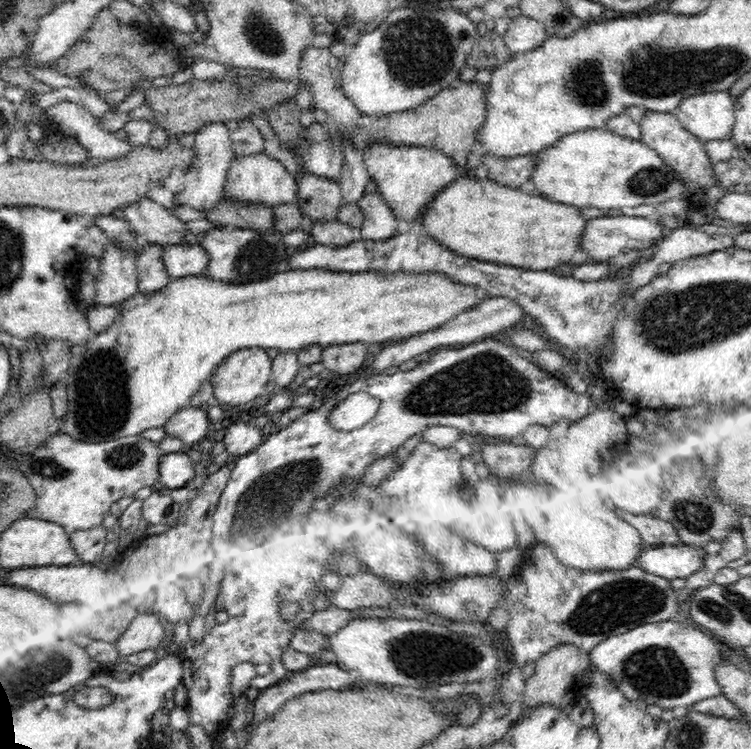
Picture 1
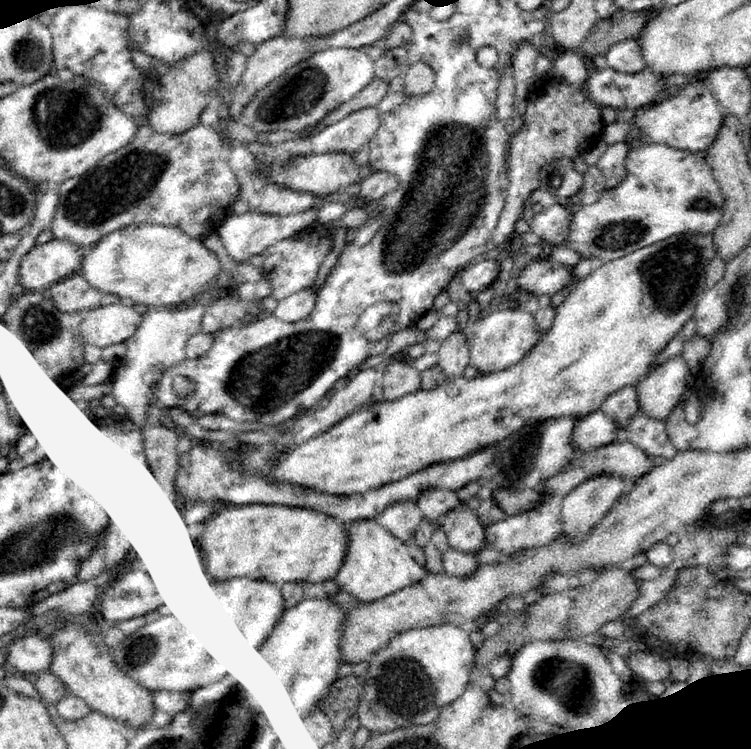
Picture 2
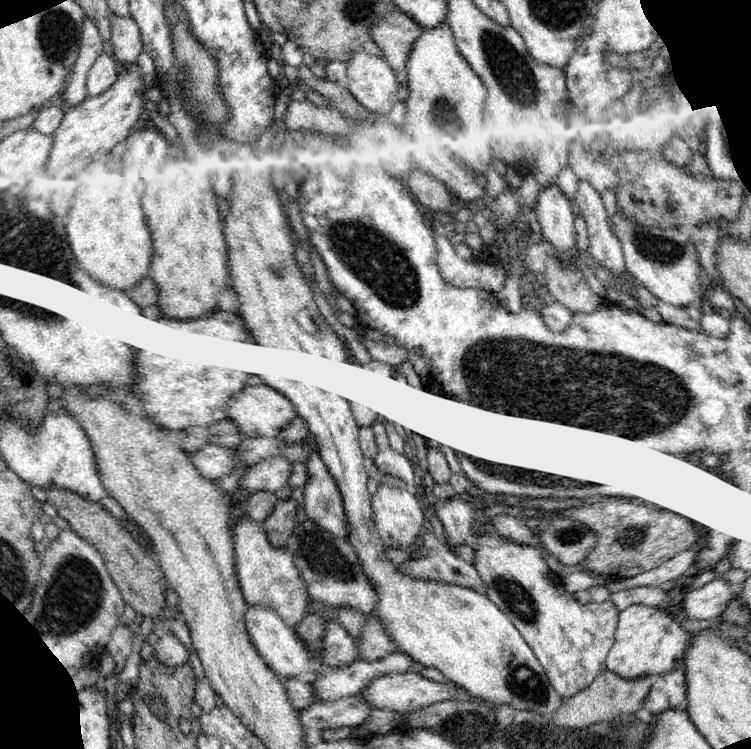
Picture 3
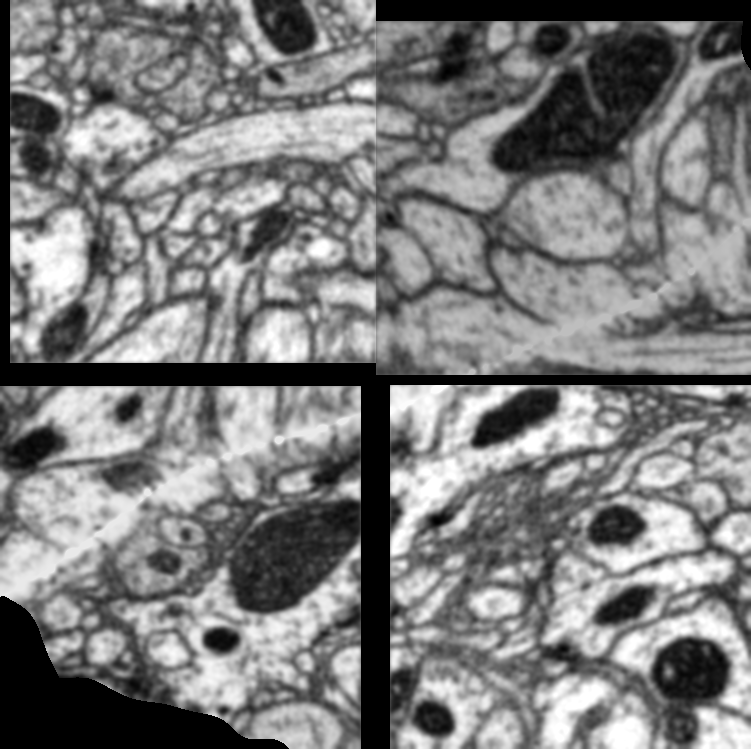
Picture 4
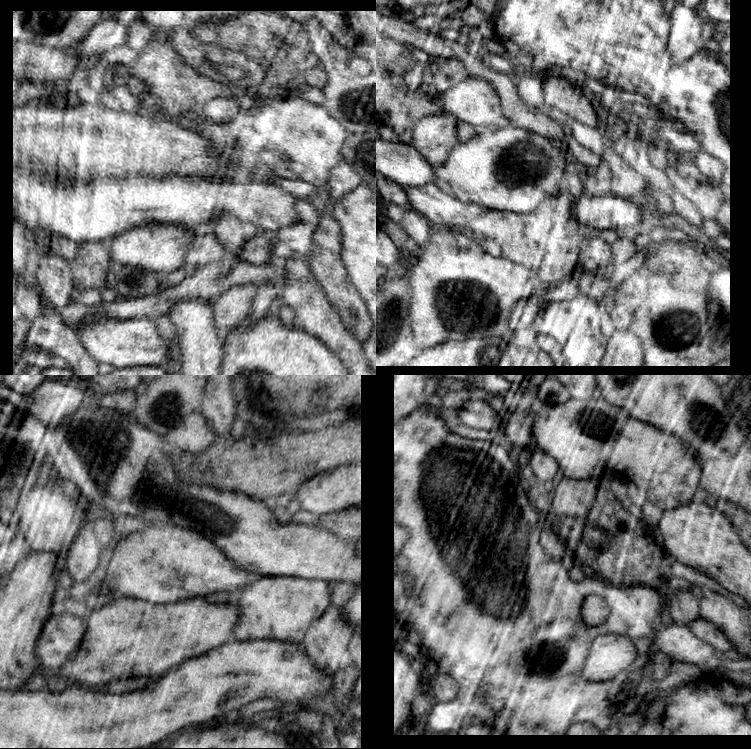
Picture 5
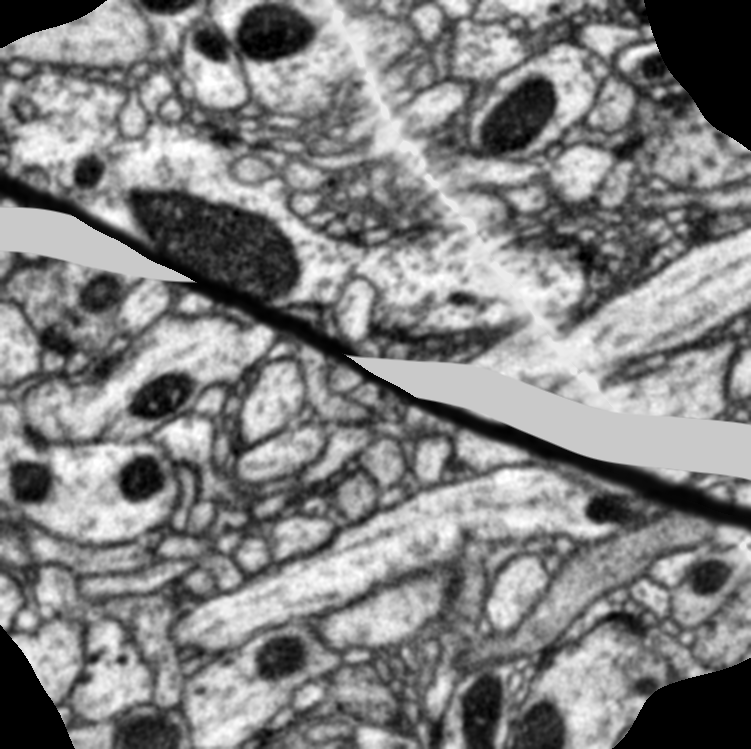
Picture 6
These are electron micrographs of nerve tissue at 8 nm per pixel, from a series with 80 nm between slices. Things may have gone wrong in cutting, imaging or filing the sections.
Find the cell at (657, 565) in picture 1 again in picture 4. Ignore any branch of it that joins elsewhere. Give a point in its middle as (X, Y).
(741, 530)

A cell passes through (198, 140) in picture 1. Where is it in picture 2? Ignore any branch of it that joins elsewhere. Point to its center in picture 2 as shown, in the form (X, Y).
(584, 505)

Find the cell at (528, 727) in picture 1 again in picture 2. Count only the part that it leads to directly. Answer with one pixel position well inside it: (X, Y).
(172, 24)

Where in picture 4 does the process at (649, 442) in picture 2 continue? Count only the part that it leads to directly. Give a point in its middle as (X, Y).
(159, 268)

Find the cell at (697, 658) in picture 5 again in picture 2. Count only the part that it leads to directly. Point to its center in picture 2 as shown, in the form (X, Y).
(568, 29)

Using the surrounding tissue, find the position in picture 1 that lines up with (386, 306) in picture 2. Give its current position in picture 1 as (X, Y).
(337, 426)

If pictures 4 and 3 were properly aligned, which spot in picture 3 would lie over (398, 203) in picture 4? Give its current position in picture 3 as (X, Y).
(198, 420)

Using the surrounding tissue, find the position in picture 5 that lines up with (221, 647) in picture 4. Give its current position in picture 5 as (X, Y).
(546, 667)

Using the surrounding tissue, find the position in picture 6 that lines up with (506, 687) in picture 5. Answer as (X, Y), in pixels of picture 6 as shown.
(113, 135)

